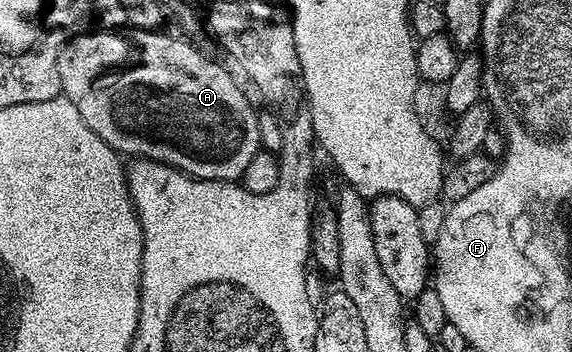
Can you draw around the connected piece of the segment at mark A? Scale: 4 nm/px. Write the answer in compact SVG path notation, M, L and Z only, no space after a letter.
M93 29L85 34L74 36L60 50L58 57L58 77L63 98L70 100L78 109L82 121L86 121L86 125L90 125L90 129L94 129L94 133L98 133L98 137L102 137L102 141L106 141L106 145L110 145L121 156L132 155L131 157L136 159L149 159L192 175L195 179L239 180L246 173L246 165L250 165L250 161L254 161L254 157L262 150L258 133L257 108L252 108L251 101L244 96L244 91L236 84L235 77L222 64L215 63L208 55L203 55L187 38L179 34L167 35L166 32L167 30L164 29L159 31L132 29L127 32L129 35L120 35L124 33L116 29Z

